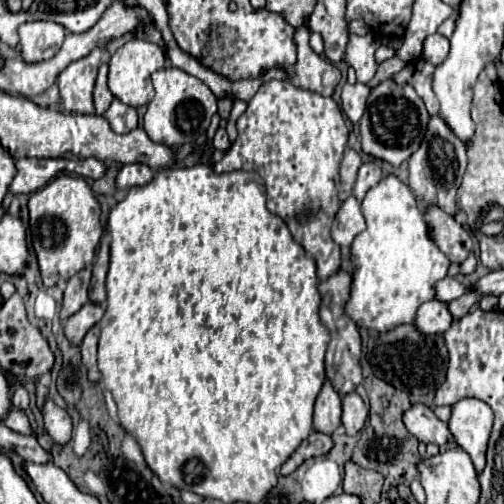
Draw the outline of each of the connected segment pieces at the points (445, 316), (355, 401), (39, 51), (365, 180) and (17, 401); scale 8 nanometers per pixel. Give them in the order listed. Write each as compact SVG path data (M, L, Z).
M436 299L422 303L414 319L414 327L418 327L418 331L422 331L424 335L440 335L450 327L450 323L452 315L446 303L440 303Z
M348 393L342 397L342 425L346 429L346 435L356 435L368 419L368 407L360 399L360 395Z
M52 21L24 23L18 27L18 33L22 41L20 53L26 63L40 63L52 59L66 37L64 27Z
M364 163L358 169L358 179L356 179L356 185L354 185L354 197L358 201L362 201L364 195L368 193L368 189L372 189L380 179L382 179L380 167L376 163Z
M18 387L12 395L12 403L16 409L28 409L28 403L30 403L30 397L28 397L28 391L24 387Z

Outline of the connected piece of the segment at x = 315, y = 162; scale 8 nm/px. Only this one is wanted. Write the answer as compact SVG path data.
M270 79L262 83L256 95L248 101L248 109L240 115L240 119L236 121L236 127L238 127L238 139L226 151L226 155L214 165L214 171L216 173L236 171L236 169L258 171L258 175L264 179L264 185L266 185L268 211L286 221L294 239L316 261L320 281L326 281L342 265L340 247L330 237L332 221L340 209L340 199L336 189L338 169L340 169L342 153L348 143L348 127L344 123L338 103L332 97L322 97L320 93L300 89L290 81Z

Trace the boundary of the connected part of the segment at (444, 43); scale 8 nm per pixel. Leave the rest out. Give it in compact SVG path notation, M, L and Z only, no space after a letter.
M434 33L434 35L426 37L426 41L424 41L422 59L426 59L432 65L440 65L446 59L448 51L450 51L450 41L444 35Z

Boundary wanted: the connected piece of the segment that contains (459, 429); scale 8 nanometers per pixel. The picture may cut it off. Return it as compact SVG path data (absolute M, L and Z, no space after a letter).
M462 399L452 407L448 421L454 441L472 457L474 469L480 475L486 465L486 445L492 431L492 411L478 399Z

